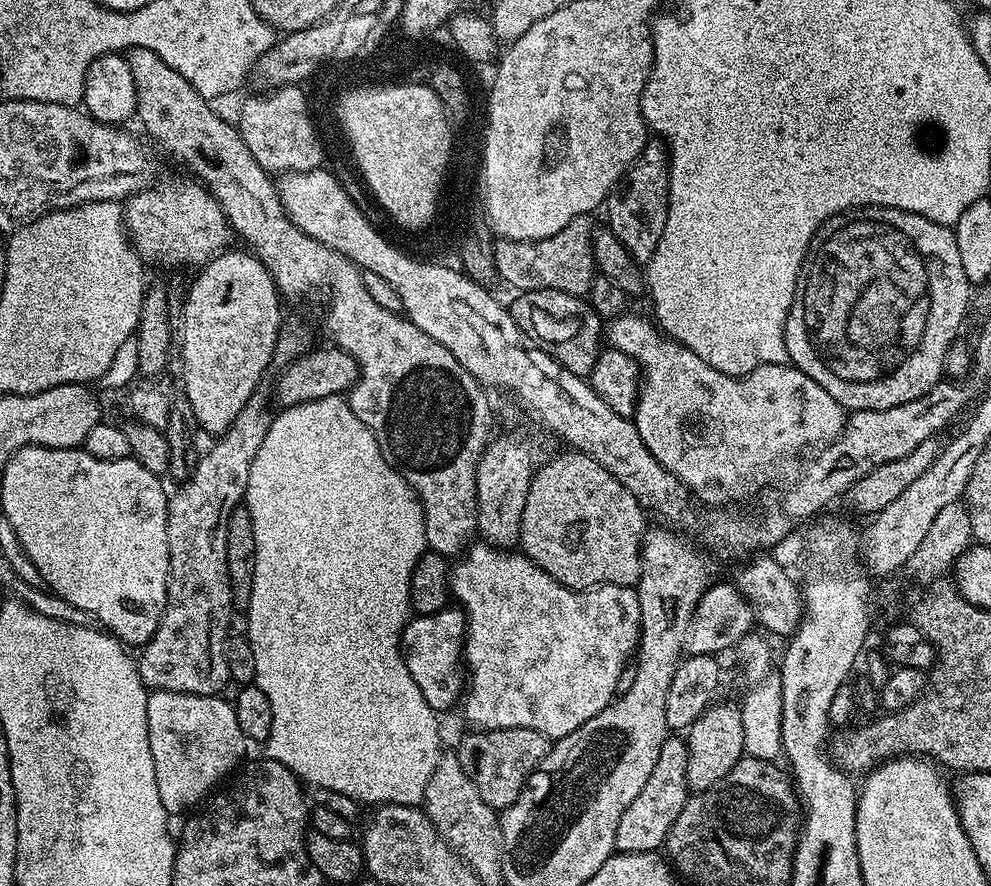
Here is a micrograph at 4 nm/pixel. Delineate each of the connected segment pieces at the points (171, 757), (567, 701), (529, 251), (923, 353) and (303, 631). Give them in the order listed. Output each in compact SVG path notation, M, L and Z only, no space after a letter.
M161 690L149 695L146 722L150 754L154 754L158 798L169 814L195 809L195 804L244 756L246 737L238 726L235 707L224 698L220 694L199 696Z
M483 542L469 544L462 558L457 559L451 565L450 592L455 603L464 610L466 631L462 645L462 660L466 665L468 677L462 708L464 704L464 716L472 723L471 727L476 730L529 728L535 732L541 732L552 742L569 736L574 730L578 730L578 726L582 726L590 718L594 718L597 712L602 711L608 704L612 703L616 696L618 674L622 674L622 670L629 667L640 643L640 607L636 601L635 587L623 588L620 584L602 584L599 588L573 592L571 588L562 586L557 580L550 578L550 574L546 574L540 569L532 559L516 550L504 551L499 547Z
M591 215L574 218L558 234L541 240L502 240L494 243L496 275L505 280L517 293L534 290L562 290L566 294L587 297L594 275L592 259Z
M854 208L850 212L841 212L838 216L831 216L829 220L814 234L808 252L800 267L800 276L796 280L796 297L788 311L784 323L784 341L788 351L789 361L802 370L830 398L845 408L845 410L882 410L902 406L906 402L918 399L922 394L933 391L936 384L944 376L944 359L946 350L957 343L960 323L968 312L968 291L970 285L966 278L966 270L962 270L962 257L958 254L958 242L955 231L947 224L935 224L930 218L922 218L918 214L903 212L897 208Z
M331 396L285 408L273 415L270 430L266 430L266 439L258 454L254 454L254 462L250 466L246 507L253 520L256 553L253 593L246 607L248 644L252 647L252 668L256 671L254 683L262 690L262 694L266 694L266 698L270 698L270 710L274 710L274 722L266 741L267 759L282 762L305 785L338 791L364 806L419 805L442 753L441 717L429 706L426 698L422 698L418 682L410 678L402 651L404 627L412 612L410 578L414 574L414 566L418 566L418 558L428 548L420 501L384 457L374 434L362 422L362 418L350 410L347 399L344 396Z

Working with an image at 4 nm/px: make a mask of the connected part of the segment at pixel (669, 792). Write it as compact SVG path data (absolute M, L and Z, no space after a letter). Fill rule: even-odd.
M669 735L668 739L662 742L662 750L658 750L658 762L654 762L654 771L650 774L650 778L646 778L646 786L642 786L642 794L638 794L638 798L634 798L634 802L630 802L630 806L626 806L626 814L622 814L622 822L618 822L617 853L657 851L667 841L668 831L674 818L678 818L678 814L682 814L682 806L686 806L690 795L690 789L686 782L688 746L681 737L679 740L676 736L679 735Z

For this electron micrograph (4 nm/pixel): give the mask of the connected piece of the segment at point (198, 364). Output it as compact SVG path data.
M225 250L203 265L191 281L185 302L186 346L185 374L186 394L194 408L197 425L208 432L223 434L238 418L238 410L261 387L260 379L272 364L276 340L280 337L281 293L266 266L251 251L232 252Z

